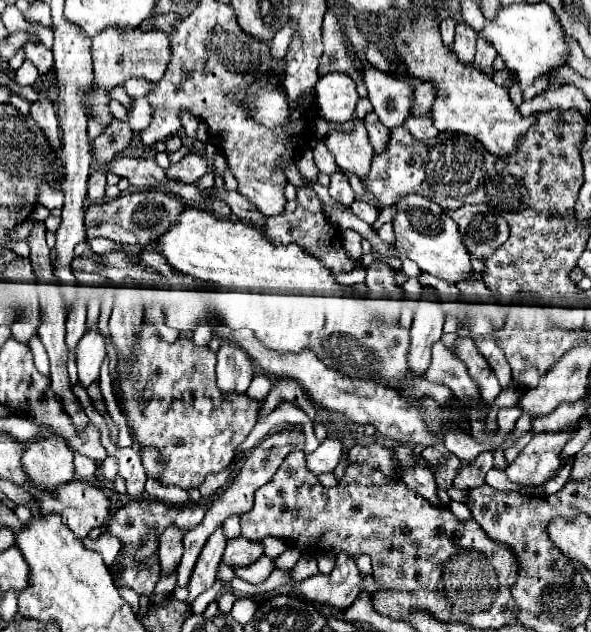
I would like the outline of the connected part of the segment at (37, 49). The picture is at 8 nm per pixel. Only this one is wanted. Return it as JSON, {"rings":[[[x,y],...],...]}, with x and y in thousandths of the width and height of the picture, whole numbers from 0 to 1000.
{"rings":[[[49,66],[39,73],[39,79],[42,79],[42,89],[63,104],[63,111],[69,117],[76,117],[90,104],[90,82],[83,76],[76,76],[73,70],[52,70]]]}

